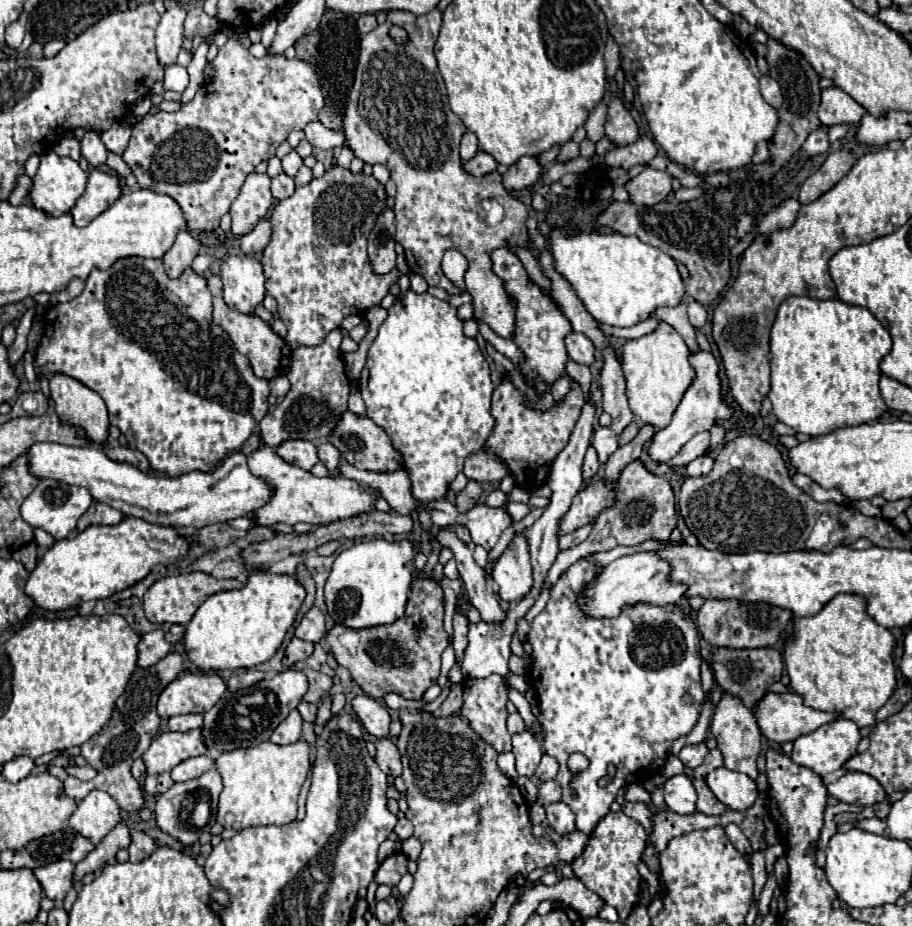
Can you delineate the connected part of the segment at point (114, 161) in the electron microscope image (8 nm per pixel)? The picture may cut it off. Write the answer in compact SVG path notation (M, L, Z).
M109 153L109 157L107 157L107 165L111 167L111 169L115 169L117 173L121 173L123 177L127 177L129 173L131 173L131 169L127 167L127 163L119 157L119 155L113 155L113 153Z

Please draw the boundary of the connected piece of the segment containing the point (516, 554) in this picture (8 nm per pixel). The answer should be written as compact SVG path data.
M523 533L515 535L505 553L499 557L493 569L493 581L499 585L499 597L503 601L519 601L531 589L531 561L529 545Z

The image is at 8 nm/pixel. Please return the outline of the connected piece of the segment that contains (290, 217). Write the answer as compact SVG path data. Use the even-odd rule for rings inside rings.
M337 165L327 169L321 179L313 179L311 183L297 187L291 197L275 205L269 219L273 227L273 237L263 251L261 263L267 275L265 289L277 301L279 317L287 325L285 341L291 349L323 343L325 335L333 329L339 329L341 321L347 315L363 315L367 309L379 305L381 299L389 293L391 285L399 281L375 275L367 257L367 235L385 205L385 189L373 175L353 175L349 169L343 171Z

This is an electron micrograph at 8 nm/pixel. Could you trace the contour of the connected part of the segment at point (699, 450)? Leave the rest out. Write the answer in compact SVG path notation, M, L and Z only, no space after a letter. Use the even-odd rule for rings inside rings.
M709 431L697 433L691 441L687 441L683 445L683 449L671 459L671 465L687 465L693 459L697 459L699 455L703 455L703 451L709 447Z

